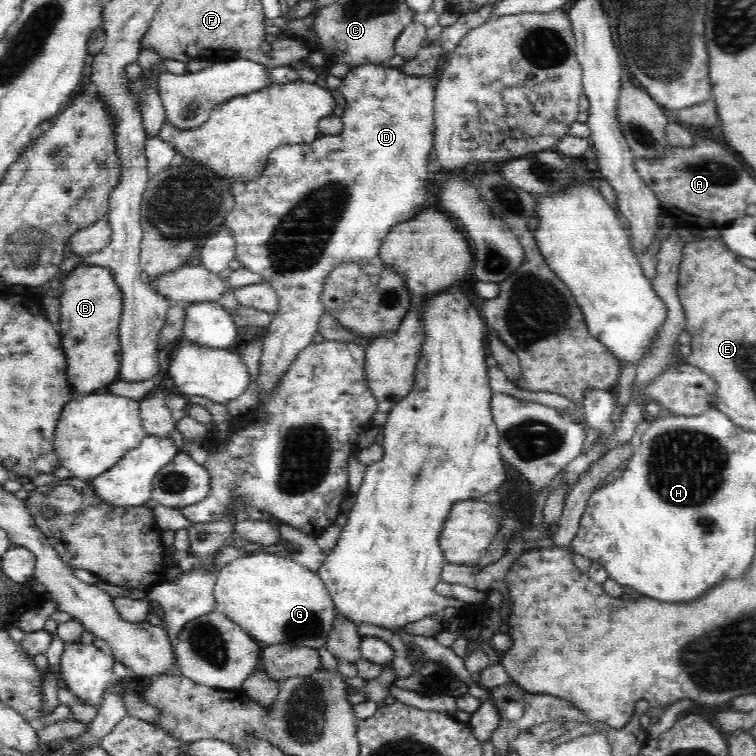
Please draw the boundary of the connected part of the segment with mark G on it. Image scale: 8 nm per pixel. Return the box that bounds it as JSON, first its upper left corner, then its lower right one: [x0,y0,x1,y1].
[213,551,337,648]

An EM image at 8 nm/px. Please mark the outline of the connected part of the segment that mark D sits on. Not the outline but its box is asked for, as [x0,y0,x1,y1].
[223,63,440,390]

